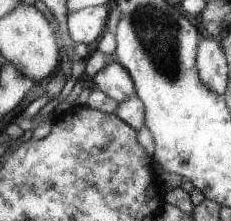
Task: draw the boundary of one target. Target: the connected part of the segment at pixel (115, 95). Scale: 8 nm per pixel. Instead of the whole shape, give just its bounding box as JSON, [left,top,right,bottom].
[93,61,136,104]

